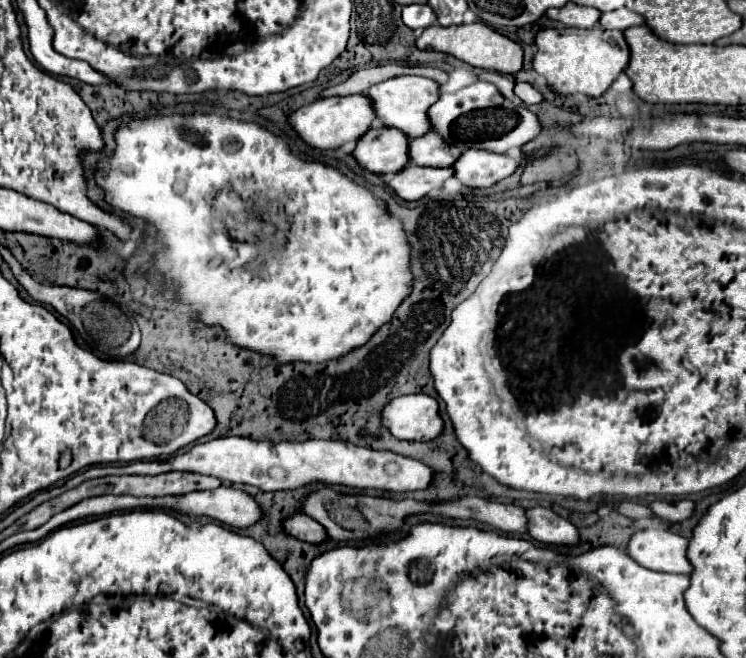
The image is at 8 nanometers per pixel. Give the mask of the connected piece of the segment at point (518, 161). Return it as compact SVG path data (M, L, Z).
M463 150L461 158L453 164L455 178L467 186L489 188L503 178L511 176L519 166L527 164L527 154L507 152L495 154L489 150Z

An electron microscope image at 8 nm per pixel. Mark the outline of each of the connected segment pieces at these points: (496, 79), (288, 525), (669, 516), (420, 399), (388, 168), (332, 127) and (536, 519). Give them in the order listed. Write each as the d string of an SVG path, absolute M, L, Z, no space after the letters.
M483 72L483 74L481 74L481 80L487 80L487 82L495 84L495 86L499 88L499 92L501 92L503 96L507 96L507 98L513 98L513 96L515 96L515 94L513 94L515 82L509 80L509 78L507 78L505 74L501 74L501 72Z
M297 512L293 518L285 520L285 530L287 534L309 542L309 544L321 544L327 540L327 530L323 530L323 526L319 526L319 522L315 522L313 518L309 518L303 512Z
M657 500L657 502L651 504L651 510L657 516L661 516L661 518L665 518L669 522L683 522L683 520L687 520L693 514L695 502L691 502L691 500L679 500L679 502L669 504L669 502Z
M427 394L399 396L379 412L389 420L389 432L399 440L431 440L443 430L439 404Z
M377 124L357 142L353 156L369 172L395 174L409 164L407 142L411 140L401 130Z
M365 94L329 96L301 106L297 112L291 114L289 122L309 146L319 150L331 150L343 146L345 142L359 140L375 122L375 110L371 110L371 100Z
M531 508L527 510L529 534L533 540L551 546L579 546L579 530L565 518L557 516L549 508Z

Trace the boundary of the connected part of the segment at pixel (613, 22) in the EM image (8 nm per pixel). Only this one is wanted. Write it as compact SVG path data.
M619 8L619 10L613 10L613 12L601 14L599 24L605 30L627 30L631 26L641 26L643 16L639 16L637 12L633 12L629 8Z

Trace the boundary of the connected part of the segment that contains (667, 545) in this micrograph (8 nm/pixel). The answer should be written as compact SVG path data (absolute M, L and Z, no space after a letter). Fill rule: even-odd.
M639 530L631 536L627 552L635 562L655 572L687 574L691 576L691 562L687 560L689 540L669 530Z

